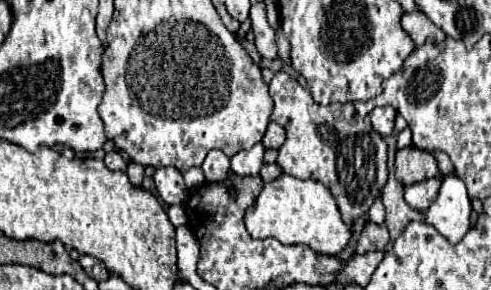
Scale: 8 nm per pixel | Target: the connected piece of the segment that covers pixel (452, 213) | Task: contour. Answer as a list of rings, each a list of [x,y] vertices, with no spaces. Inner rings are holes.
[[[445,176],[437,200],[429,206],[425,218],[451,244],[457,244],[471,228],[471,200],[465,184],[457,176]]]

